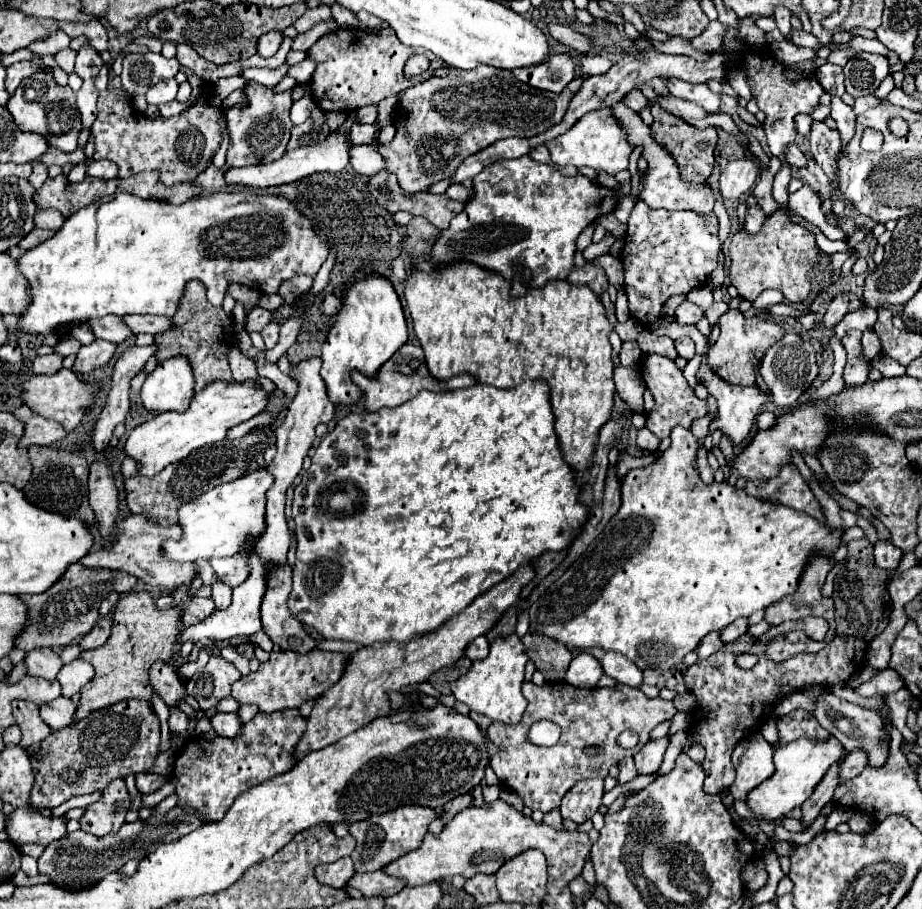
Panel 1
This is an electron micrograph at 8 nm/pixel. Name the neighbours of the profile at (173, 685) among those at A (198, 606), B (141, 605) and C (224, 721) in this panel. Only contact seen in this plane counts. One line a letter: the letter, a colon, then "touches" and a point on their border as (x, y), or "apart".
A: apart
B: touches (149, 673)
C: apart

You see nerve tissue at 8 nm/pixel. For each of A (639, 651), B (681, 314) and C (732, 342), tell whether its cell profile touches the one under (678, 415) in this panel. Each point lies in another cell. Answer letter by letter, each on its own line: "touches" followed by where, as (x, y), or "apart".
A: touches (680, 426)
B: apart
C: apart

